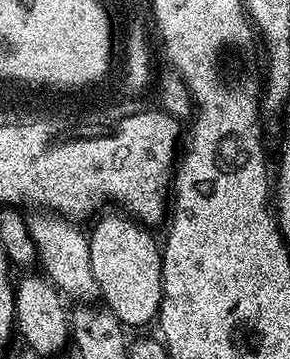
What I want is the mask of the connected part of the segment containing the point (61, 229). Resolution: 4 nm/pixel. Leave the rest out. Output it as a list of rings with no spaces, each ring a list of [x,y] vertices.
[[[39,211],[36,212],[36,217],[33,216],[28,220],[29,235],[33,235],[33,243],[35,244],[35,255],[38,264],[43,264],[42,272],[45,274],[48,281],[59,290],[60,293],[71,297],[75,303],[91,303],[99,297],[99,288],[97,287],[97,279],[93,279],[93,263],[89,259],[89,237],[86,232],[83,233],[76,222],[60,217],[54,211]]]

